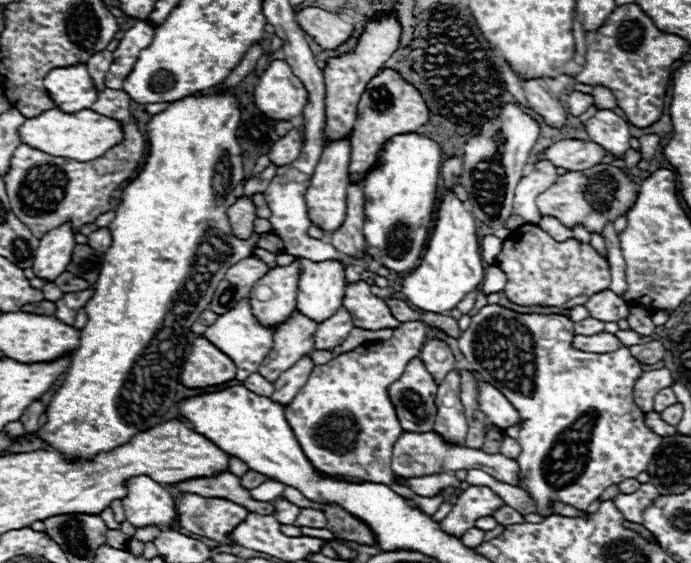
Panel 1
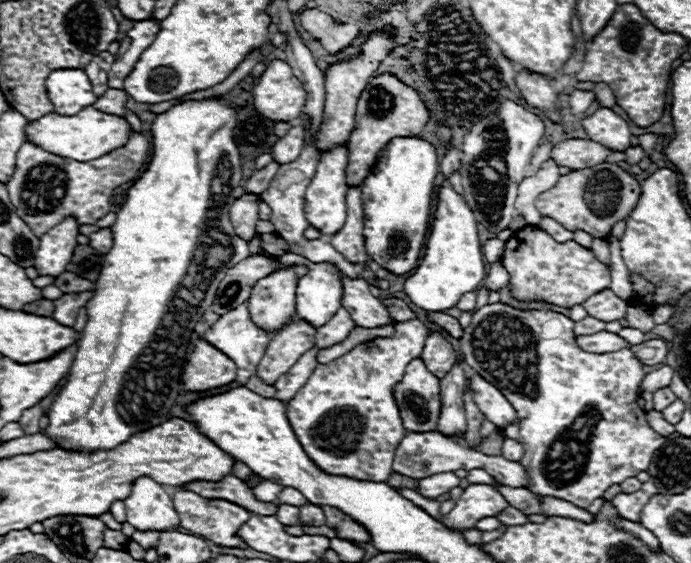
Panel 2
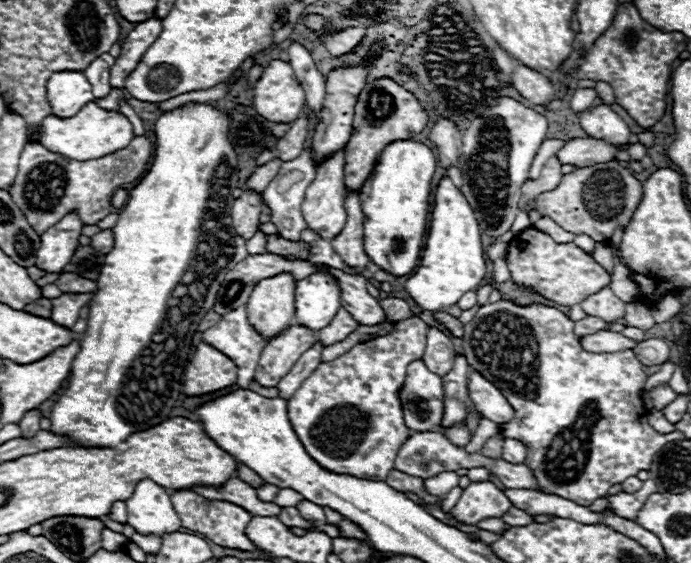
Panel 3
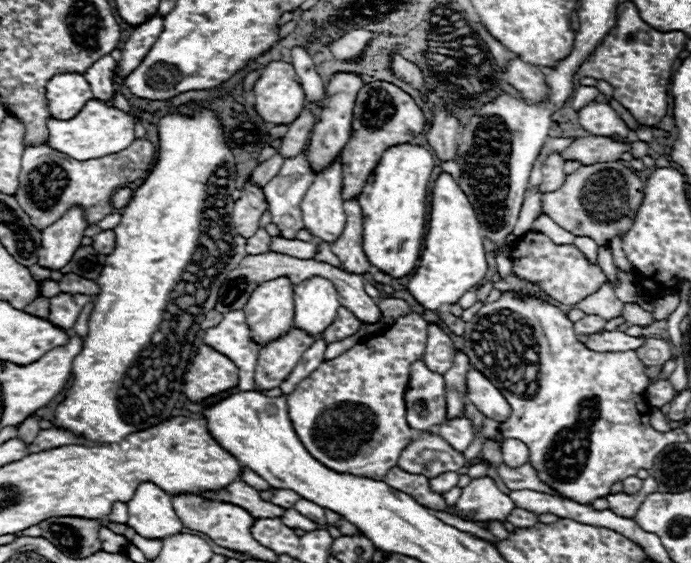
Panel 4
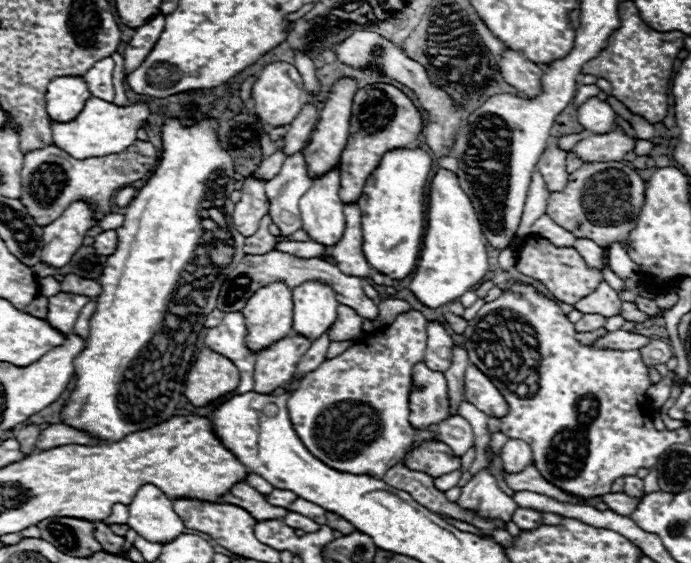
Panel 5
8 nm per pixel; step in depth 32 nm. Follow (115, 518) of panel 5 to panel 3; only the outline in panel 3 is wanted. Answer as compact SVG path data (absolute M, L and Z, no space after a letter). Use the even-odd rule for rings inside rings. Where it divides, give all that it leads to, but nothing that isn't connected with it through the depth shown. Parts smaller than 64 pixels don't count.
M114 502L112 504L112 510L110 510L110 518L114 522L120 522L120 524L126 524L126 504L124 502Z

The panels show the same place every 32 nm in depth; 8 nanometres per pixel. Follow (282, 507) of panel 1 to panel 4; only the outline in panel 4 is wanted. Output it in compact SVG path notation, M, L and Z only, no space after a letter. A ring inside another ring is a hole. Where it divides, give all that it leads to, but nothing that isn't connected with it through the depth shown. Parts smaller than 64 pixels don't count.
M288 508L286 514L284 514L280 520L282 520L286 526L290 526L290 528L293 529L302 529L304 532L318 530L318 524L302 516L299 512L296 512L294 508Z

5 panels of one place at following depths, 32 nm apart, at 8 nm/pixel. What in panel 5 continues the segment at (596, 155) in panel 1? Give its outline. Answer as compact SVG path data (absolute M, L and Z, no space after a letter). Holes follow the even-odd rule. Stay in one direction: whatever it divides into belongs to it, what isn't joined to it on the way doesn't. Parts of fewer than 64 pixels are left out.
M620 130L608 134L590 134L578 142L570 152L576 152L584 162L612 162L624 160L634 150L638 138L632 138Z

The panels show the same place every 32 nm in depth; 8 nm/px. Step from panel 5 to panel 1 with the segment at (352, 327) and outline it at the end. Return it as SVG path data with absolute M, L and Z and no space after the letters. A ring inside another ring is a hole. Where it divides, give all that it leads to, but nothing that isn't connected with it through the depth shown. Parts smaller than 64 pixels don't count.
M338 308L338 312L334 316L330 316L326 322L322 322L314 334L314 348L316 350L330 350L334 346L340 346L350 330L354 328L350 314L346 312L346 308Z

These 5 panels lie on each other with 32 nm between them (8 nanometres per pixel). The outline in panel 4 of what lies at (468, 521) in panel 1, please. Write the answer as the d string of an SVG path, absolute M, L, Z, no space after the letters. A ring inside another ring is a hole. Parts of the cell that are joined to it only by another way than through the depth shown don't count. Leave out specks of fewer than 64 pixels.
M480 476L480 478L474 478L470 480L468 486L462 488L462 496L460 500L456 502L456 508L462 512L462 514L468 514L472 520L506 520L508 514L516 508L514 502L498 490L496 482L490 478L490 476Z

